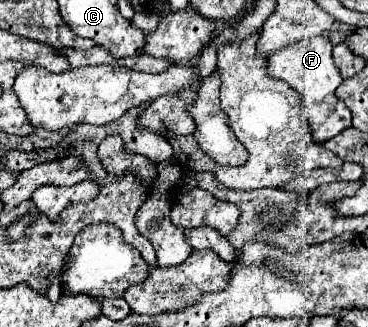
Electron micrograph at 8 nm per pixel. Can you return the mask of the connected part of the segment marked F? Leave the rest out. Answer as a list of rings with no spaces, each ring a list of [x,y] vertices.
[[[314,36],[310,40],[294,42],[282,48],[282,52],[274,52],[274,56],[270,56],[268,60],[268,74],[276,80],[288,82],[294,90],[300,92],[304,102],[304,112],[312,124],[316,142],[326,142],[352,124],[350,110],[334,94],[342,82],[342,76],[332,60],[332,48],[334,44],[326,36]]]

